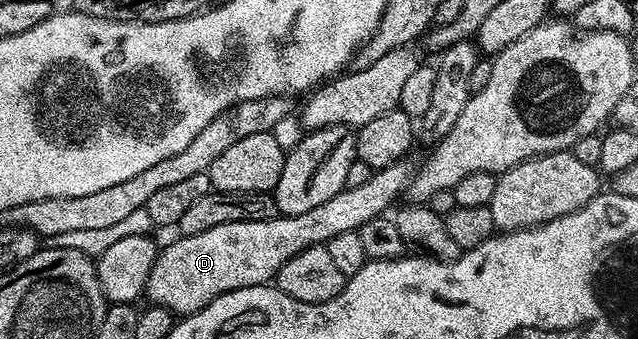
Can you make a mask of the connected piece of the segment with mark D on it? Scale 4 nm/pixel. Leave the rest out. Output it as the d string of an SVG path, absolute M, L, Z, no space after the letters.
M401 160L375 171L366 184L342 189L338 196L318 204L318 208L310 208L310 212L302 212L302 216L238 220L234 224L218 224L218 228L198 232L198 236L177 237L176 242L156 255L148 277L147 301L177 316L187 316L206 308L206 304L226 292L271 283L290 256L298 256L298 252L311 246L323 246L341 232L359 231L366 220L387 215L397 205L396 197L409 189L414 177L414 170L406 163Z

